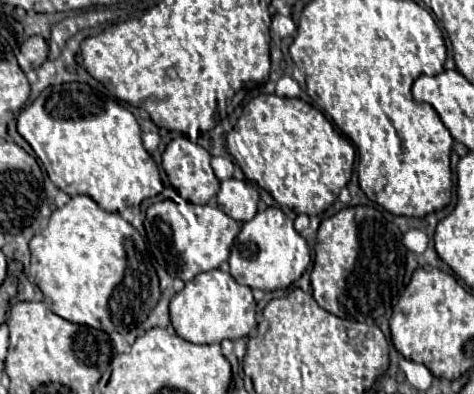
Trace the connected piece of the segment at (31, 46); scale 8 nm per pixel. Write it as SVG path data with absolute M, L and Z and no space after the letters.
M39 35L29 37L27 41L23 41L20 45L16 58L25 73L31 69L37 69L47 59L47 43L45 43L45 39L39 37Z

